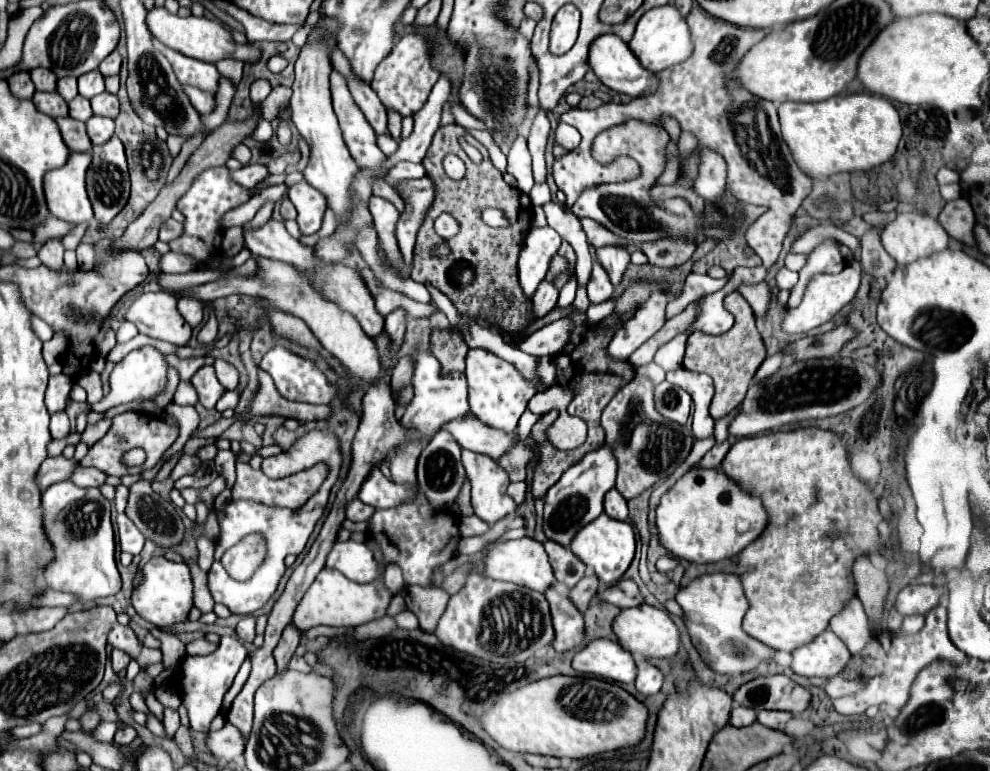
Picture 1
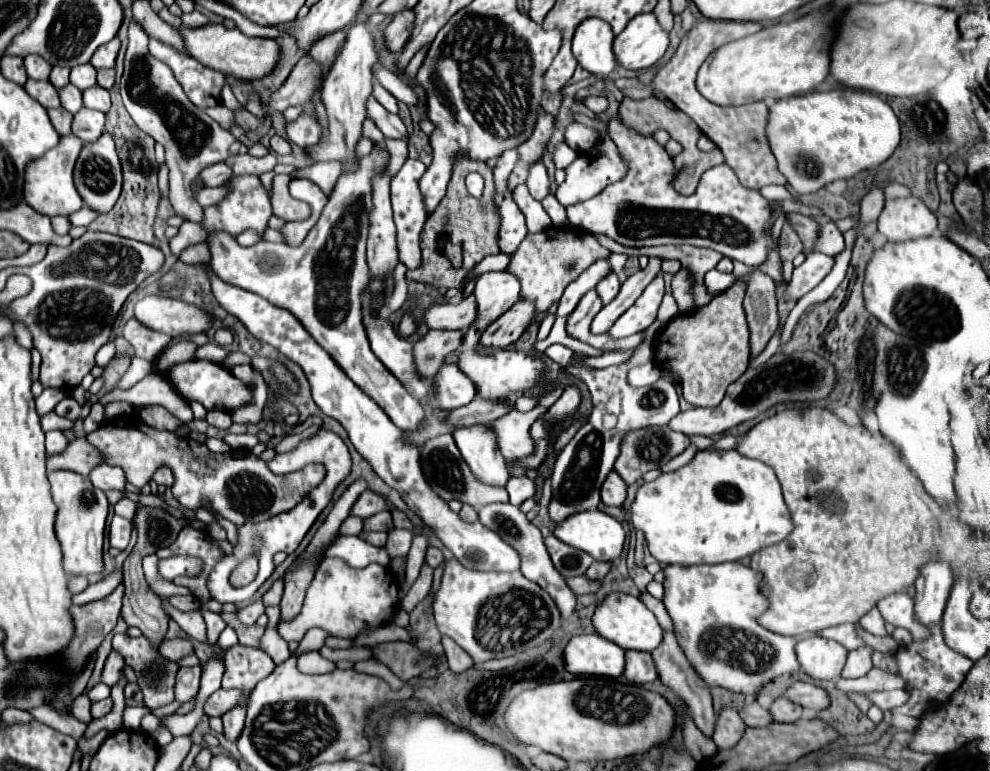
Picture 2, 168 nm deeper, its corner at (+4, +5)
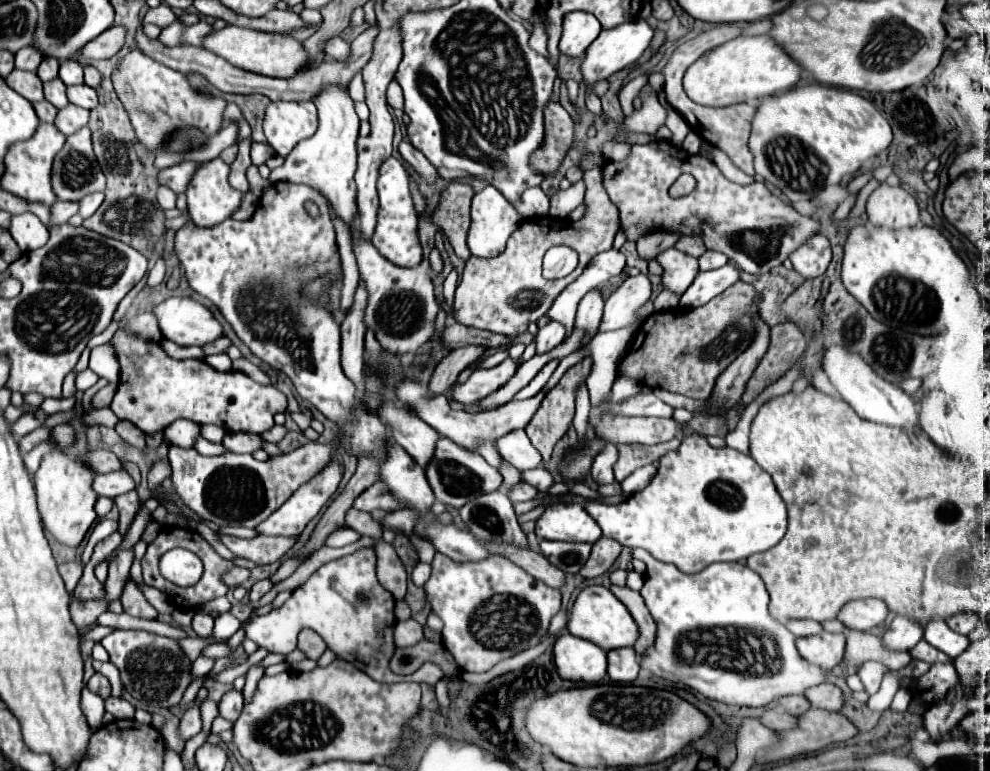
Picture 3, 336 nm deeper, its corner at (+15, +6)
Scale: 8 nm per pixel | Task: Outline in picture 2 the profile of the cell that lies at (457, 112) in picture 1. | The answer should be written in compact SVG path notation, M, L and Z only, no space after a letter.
M376 68L376 80L398 100L398 102L404 102L408 106L416 106L418 104L418 96L416 92L406 84L402 82L400 78L396 78L396 74L392 74L390 70L386 68Z

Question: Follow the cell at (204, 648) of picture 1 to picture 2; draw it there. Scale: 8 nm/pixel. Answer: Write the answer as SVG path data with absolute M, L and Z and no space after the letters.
M202 610L202 616L204 616L204 620L206 620L208 644L214 646L216 640L218 640L218 636L220 636L220 632L226 628L226 624L224 624L224 620L220 618L220 614L214 614L214 612L210 610Z

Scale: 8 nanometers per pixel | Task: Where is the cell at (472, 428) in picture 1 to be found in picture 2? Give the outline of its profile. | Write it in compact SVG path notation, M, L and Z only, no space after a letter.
M542 398L536 404L536 408L526 412L526 414L510 410L502 418L488 424L488 428L496 434L498 448L506 460L524 458L534 450L528 430L554 402L556 402L556 398Z

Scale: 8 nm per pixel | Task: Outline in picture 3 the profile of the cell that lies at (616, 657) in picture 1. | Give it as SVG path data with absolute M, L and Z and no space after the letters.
M559 635L553 645L553 659L561 679L599 683L607 673L607 653L591 641L575 635Z

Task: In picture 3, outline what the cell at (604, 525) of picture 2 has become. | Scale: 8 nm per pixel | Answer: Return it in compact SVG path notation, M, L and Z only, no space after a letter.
M555 503L555 505L549 505L543 511L543 515L537 519L535 535L539 539L595 543L601 537L601 527L581 505Z

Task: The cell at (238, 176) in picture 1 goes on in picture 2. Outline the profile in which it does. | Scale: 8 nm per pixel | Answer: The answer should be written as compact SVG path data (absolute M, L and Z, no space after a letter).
M218 162L218 164L212 164L212 166L204 168L198 174L198 178L204 178L206 186L222 186L232 178L232 170L224 162Z

